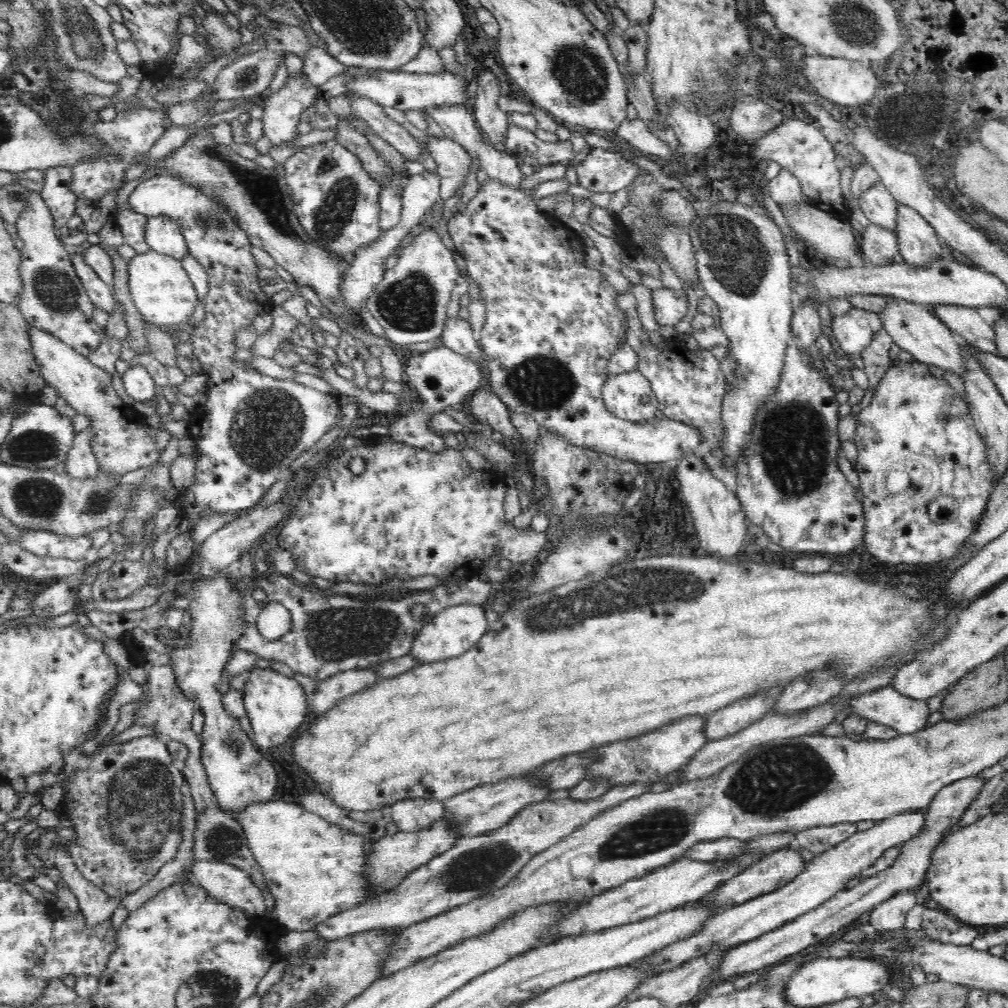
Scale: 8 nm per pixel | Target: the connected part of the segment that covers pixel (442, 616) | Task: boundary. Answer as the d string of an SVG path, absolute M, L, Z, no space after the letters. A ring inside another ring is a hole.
M451 605L435 614L431 622L415 636L414 648L411 648L410 653L421 663L452 659L470 650L486 634L488 627L489 622L483 605Z

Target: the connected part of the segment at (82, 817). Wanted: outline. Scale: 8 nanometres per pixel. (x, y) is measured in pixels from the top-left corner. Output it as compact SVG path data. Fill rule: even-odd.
M143 736L130 741L108 745L92 755L80 756L72 751L67 756L66 766L58 774L44 774L44 788L60 781L65 772L76 768L74 778L67 787L61 807L69 812L69 820L77 832L77 839L66 843L80 872L108 893L108 896L122 897L138 890L152 880L176 852L181 837L179 822L183 814L182 793L183 771L172 764L172 756L165 739L160 736Z

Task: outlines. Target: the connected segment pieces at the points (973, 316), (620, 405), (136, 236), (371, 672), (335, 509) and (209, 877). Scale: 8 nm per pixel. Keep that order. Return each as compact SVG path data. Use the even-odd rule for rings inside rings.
M932 304L927 307L959 341L979 348L982 353L996 355L994 329L980 317L975 308L953 304Z
M638 369L609 375L602 396L614 416L632 422L655 417L659 409L650 379Z
M130 198L115 210L112 221L123 234L123 244L132 247L136 254L146 254L152 251L151 246L145 241L147 222L150 216L134 210Z
M366 668L348 670L334 678L319 681L317 692L309 698L309 710L314 716L324 714L346 697L358 694L385 678L378 670Z
M392 438L364 439L359 447L347 449L340 458L331 459L326 462L314 481L308 485L306 490L300 496L297 504L298 510L292 513L284 526L281 528L279 535L279 547L290 551L296 560L297 569L306 572L312 577L325 578L335 582L355 582L363 585L379 585L383 580L389 577L397 577L401 580L410 580L424 575L436 575L440 582L446 582L456 577L477 575L480 568L491 558L495 552L496 544L501 544L503 550L503 558L509 559L512 564L517 565L535 558L546 544L546 534L535 532L530 526L523 529L515 529L511 523L505 523L504 518L504 493L505 478L496 474L495 471L485 471L484 469L473 469L462 457L460 451L455 449L446 449L440 454L430 453L419 448L409 447L403 443L397 443ZM360 456L364 460L364 470L360 474L353 474L348 467L348 462L352 458Z
M195 861L190 877L210 897L220 903L239 907L250 915L265 915L264 897L254 888L246 873L223 862Z

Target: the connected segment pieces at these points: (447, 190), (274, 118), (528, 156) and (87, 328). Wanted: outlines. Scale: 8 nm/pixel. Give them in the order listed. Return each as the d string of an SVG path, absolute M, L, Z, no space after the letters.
M428 136L428 149L442 176L440 200L447 201L460 194L472 172L472 157L456 141Z
M301 75L289 78L283 89L264 100L264 131L273 145L282 146L300 135L301 115L314 100L314 90L303 88Z
M509 122L504 134L504 150L521 164L530 166L567 163L573 158L569 140L552 143L542 141L526 128Z
M29 192L27 210L15 225L21 242L20 261L16 270L20 279L16 304L23 317L30 325L50 332L78 354L89 358L98 350L107 332L94 321L94 309L97 306L76 274L66 245L60 240L55 219L40 193Z

